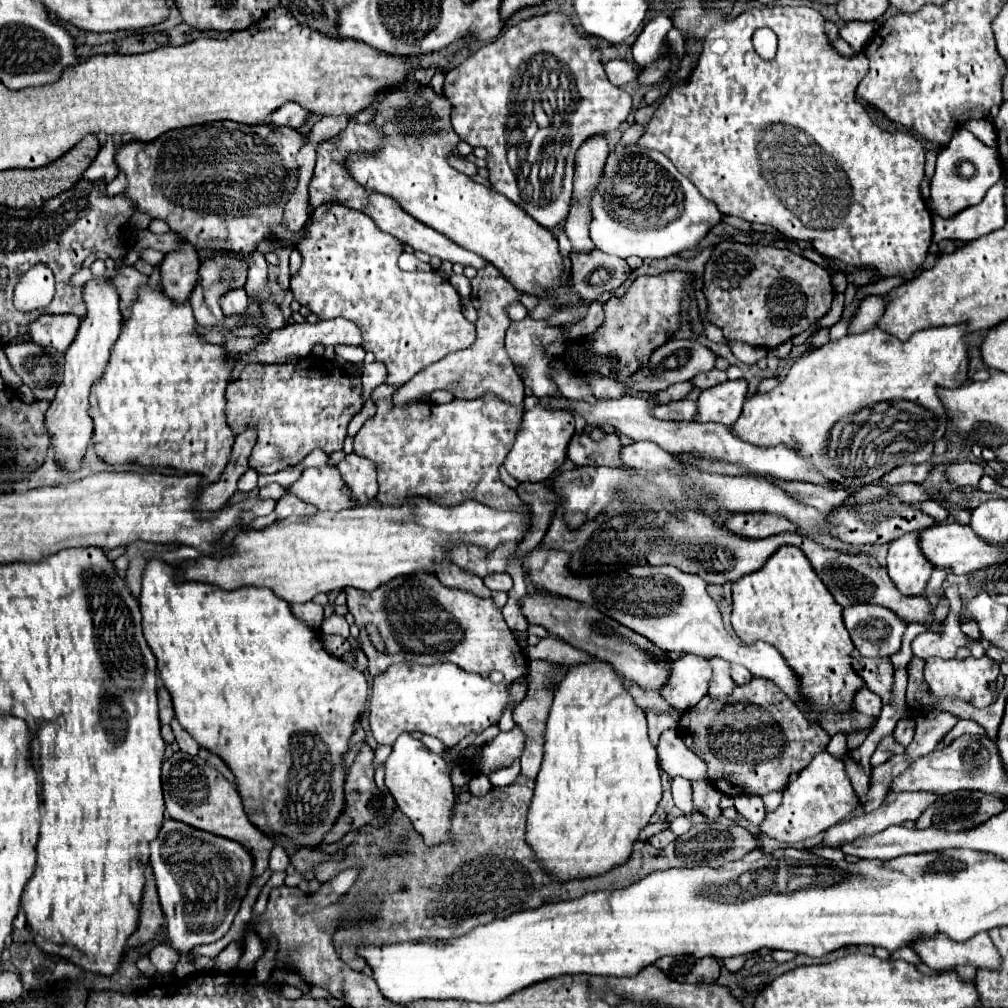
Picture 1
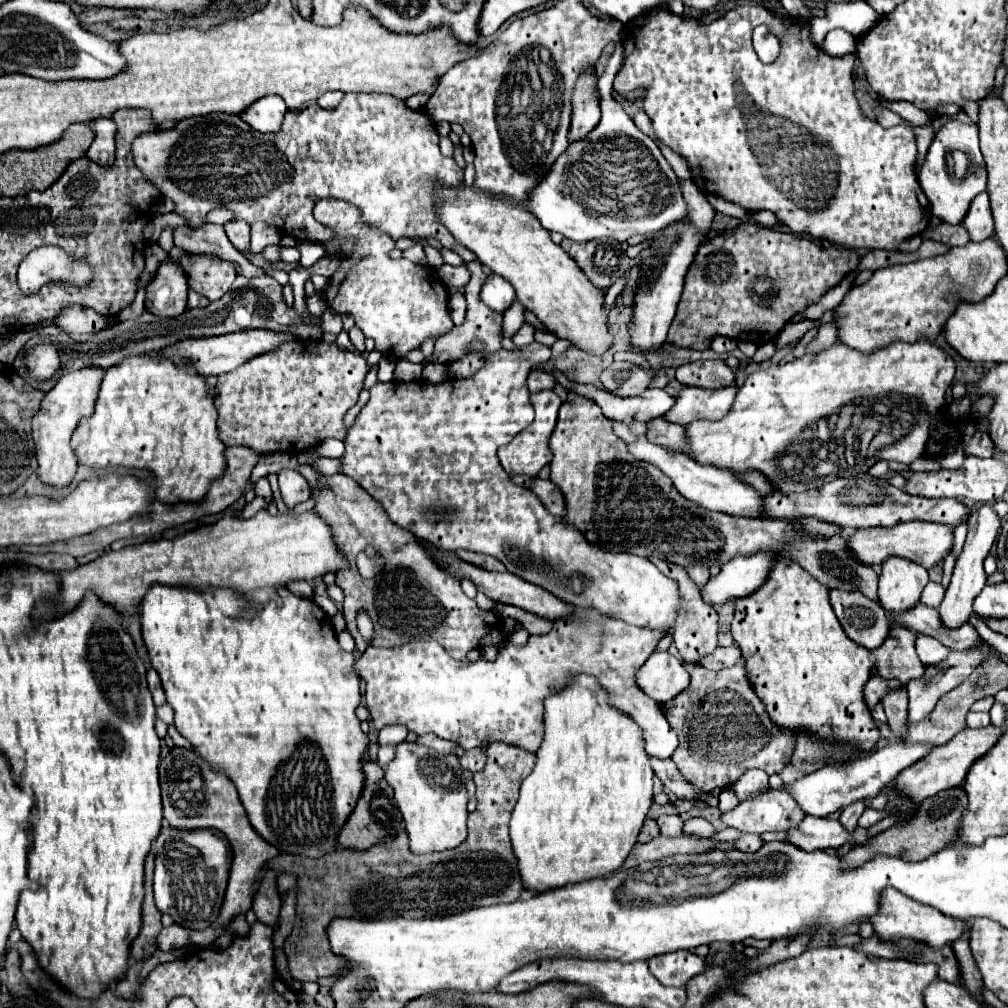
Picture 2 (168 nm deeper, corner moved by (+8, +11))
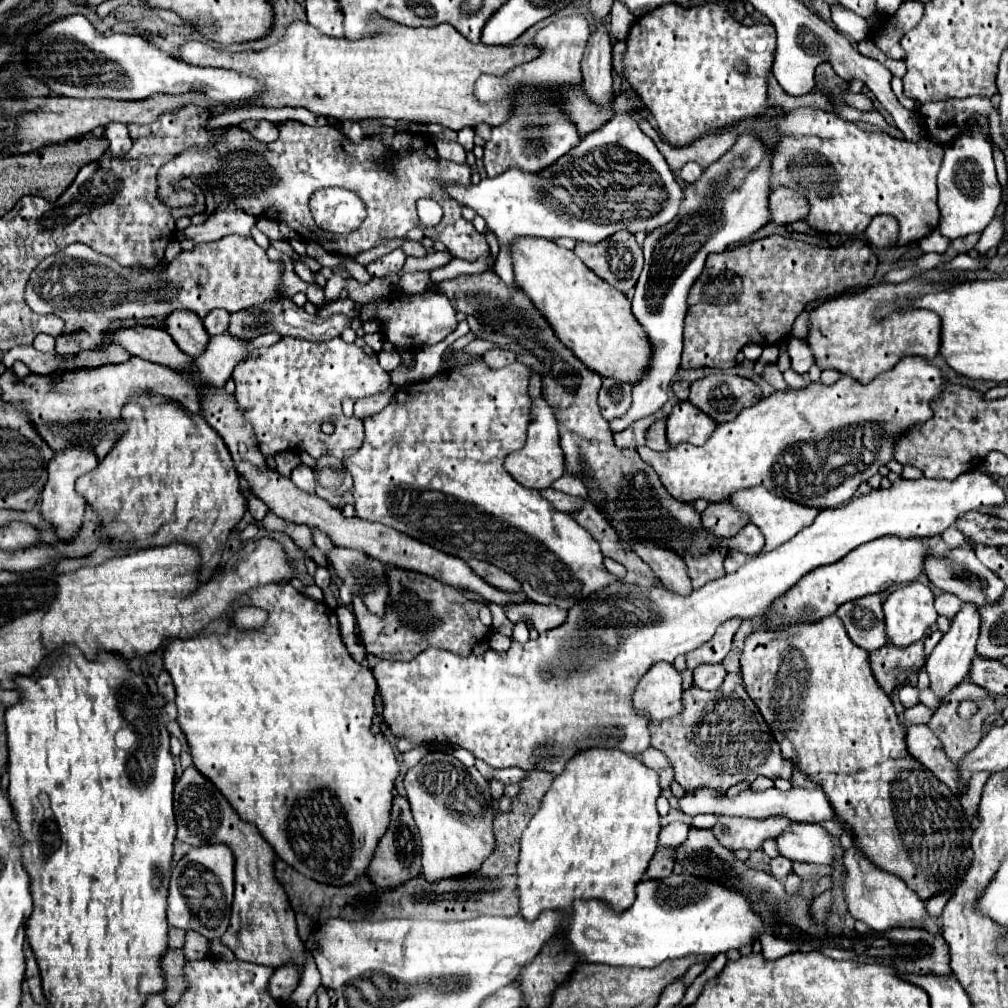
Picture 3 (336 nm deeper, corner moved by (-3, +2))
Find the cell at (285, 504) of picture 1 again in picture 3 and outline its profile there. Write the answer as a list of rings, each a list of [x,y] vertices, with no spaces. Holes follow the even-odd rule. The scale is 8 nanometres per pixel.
[[[301,464],[301,466],[297,466],[297,468],[293,470],[291,480],[293,480],[293,484],[295,484],[299,490],[303,490],[303,492],[307,492],[307,494],[315,494],[317,480],[315,480],[313,470],[307,468],[305,464]]]

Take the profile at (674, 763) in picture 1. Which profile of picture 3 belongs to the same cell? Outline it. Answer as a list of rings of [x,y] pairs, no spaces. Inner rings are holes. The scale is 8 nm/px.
[[[971,470],[971,472],[965,472],[961,476],[957,476],[955,480],[943,480],[943,478],[919,478],[919,480],[905,480],[905,478],[897,478],[893,482],[893,486],[889,490],[873,490],[871,494],[865,494],[865,496],[859,496],[859,498],[853,498],[849,504],[845,506],[837,506],[837,508],[825,508],[823,512],[817,514],[817,518],[813,520],[813,524],[805,526],[803,530],[799,530],[789,542],[781,544],[779,548],[771,550],[771,552],[763,552],[759,556],[753,556],[749,562],[745,562],[737,572],[733,574],[725,574],[723,578],[715,580],[715,582],[709,582],[707,586],[699,588],[699,590],[693,590],[693,594],[689,594],[687,598],[683,596],[677,596],[677,594],[671,594],[667,590],[663,590],[661,586],[653,586],[653,588],[641,588],[641,586],[635,586],[635,584],[623,584],[623,586],[609,586],[607,590],[601,590],[599,594],[593,594],[591,598],[585,598],[583,602],[577,602],[571,610],[569,610],[569,616],[565,620],[563,626],[559,628],[553,628],[549,632],[543,632],[537,640],[529,640],[527,644],[517,644],[513,642],[509,652],[499,656],[497,652],[493,650],[487,650],[483,656],[467,656],[467,658],[461,658],[461,656],[455,656],[453,652],[447,652],[447,650],[441,650],[441,648],[427,648],[423,650],[421,654],[417,654],[411,662],[393,662],[393,660],[377,660],[375,666],[373,666],[373,676],[377,680],[377,686],[379,686],[379,694],[383,698],[383,720],[385,724],[389,726],[391,734],[397,738],[397,740],[407,740],[411,744],[455,744],[455,746],[461,746],[469,752],[473,752],[475,758],[481,758],[485,760],[489,766],[493,768],[509,768],[509,766],[519,766],[523,770],[547,770],[551,774],[559,774],[563,770],[563,764],[567,762],[567,758],[571,754],[575,754],[577,750],[583,750],[583,748],[591,748],[591,746],[601,746],[601,748],[619,748],[627,754],[643,754],[649,746],[651,746],[651,732],[649,732],[649,722],[651,718],[647,718],[645,714],[641,714],[639,710],[635,710],[633,706],[633,692],[639,684],[639,680],[643,678],[643,674],[647,674],[647,670],[659,662],[659,660],[667,660],[667,662],[673,662],[679,654],[687,654],[691,650],[695,650],[697,646],[705,644],[707,640],[711,640],[711,636],[715,634],[715,628],[729,620],[729,618],[753,618],[753,616],[761,616],[769,610],[769,606],[781,598],[783,594],[787,594],[805,574],[809,574],[811,570],[819,568],[819,566],[825,566],[825,564],[833,564],[837,562],[839,558],[843,558],[847,552],[851,552],[853,548],[869,542],[869,540],[875,540],[875,538],[881,538],[885,534],[893,534],[893,536],[901,536],[901,538],[909,538],[909,536],[919,536],[919,538],[925,538],[925,536],[935,536],[935,534],[941,534],[945,528],[949,528],[953,524],[953,520],[967,512],[967,510],[989,510],[989,508],[997,508],[997,506],[1005,506],[1007,504],[1007,492],[989,476],[989,474],[981,474],[979,470]]]

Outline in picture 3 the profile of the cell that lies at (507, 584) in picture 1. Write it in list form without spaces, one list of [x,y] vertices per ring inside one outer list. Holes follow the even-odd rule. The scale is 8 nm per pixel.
[[[467,560],[467,564],[471,566],[471,570],[475,574],[479,574],[483,580],[487,580],[491,586],[501,588],[501,590],[519,590],[519,582],[515,582],[515,578],[511,578],[511,574],[507,574],[505,570],[491,566],[489,562],[481,562],[481,560]]]

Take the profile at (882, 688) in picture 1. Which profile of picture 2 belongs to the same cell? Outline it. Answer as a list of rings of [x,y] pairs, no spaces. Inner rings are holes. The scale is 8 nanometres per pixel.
[[[906,689],[892,691],[882,697],[882,705],[888,717],[888,727],[896,737],[904,737],[904,729],[908,729],[908,695]]]

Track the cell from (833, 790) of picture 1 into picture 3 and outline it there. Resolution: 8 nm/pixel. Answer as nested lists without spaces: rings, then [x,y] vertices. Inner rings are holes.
[[[721,816],[719,822],[713,826],[713,834],[729,850],[745,848],[753,852],[759,850],[767,838],[775,840],[793,824],[795,822],[789,820],[787,816],[769,816],[763,820]]]

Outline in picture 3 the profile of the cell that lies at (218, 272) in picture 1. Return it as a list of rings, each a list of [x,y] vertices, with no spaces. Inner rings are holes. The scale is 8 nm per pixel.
[[[211,310],[205,318],[203,318],[203,324],[205,324],[205,330],[215,336],[215,334],[225,334],[227,332],[227,322],[229,322],[229,312],[225,310]]]

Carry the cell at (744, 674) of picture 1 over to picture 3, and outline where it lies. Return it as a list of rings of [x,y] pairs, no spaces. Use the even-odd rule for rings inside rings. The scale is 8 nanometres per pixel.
[[[701,664],[693,670],[693,684],[703,690],[717,690],[727,676],[723,664]]]

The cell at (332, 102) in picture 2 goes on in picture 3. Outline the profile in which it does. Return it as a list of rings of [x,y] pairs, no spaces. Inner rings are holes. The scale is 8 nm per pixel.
[[[357,120],[349,122],[349,128],[347,128],[346,136],[353,140],[353,142],[361,142],[361,140],[367,135],[367,131],[363,132],[363,128]]]

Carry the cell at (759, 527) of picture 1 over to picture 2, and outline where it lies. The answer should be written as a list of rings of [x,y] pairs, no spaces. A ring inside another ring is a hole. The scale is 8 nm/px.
[[[864,473],[860,477],[838,479],[804,493],[772,493],[766,497],[764,513],[768,519],[816,517],[840,525],[846,531],[854,531],[862,527],[892,527],[904,521],[930,521],[958,527],[960,523],[968,523],[968,513],[972,513],[972,509],[956,499],[926,499],[908,495],[902,489],[892,487],[886,479],[874,479],[872,475]]]

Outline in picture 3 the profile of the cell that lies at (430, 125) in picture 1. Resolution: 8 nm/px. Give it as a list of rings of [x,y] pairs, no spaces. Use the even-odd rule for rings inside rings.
[[[515,238],[511,244],[511,258],[513,258],[515,284],[531,298],[533,306],[553,328],[555,336],[589,370],[631,384],[639,374],[643,374],[643,366],[647,366],[647,358],[651,358],[651,346],[647,346],[647,338],[643,338],[643,330],[639,330],[639,322],[635,322],[635,316],[631,314],[629,298],[623,292],[615,290],[597,274],[593,274],[579,258],[575,258],[573,250],[561,248],[547,238]]]

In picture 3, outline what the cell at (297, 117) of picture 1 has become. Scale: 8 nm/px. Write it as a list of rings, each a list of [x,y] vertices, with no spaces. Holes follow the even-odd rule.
[[[245,120],[241,122],[245,130],[251,132],[251,136],[259,142],[273,142],[279,138],[279,124],[269,120]]]

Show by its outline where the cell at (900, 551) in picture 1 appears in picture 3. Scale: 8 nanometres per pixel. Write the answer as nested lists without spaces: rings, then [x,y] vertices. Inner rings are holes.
[[[911,582],[889,594],[883,602],[883,612],[885,630],[891,644],[909,646],[925,636],[925,630],[937,620],[933,598],[931,588],[921,582]]]

